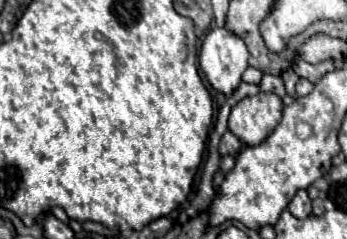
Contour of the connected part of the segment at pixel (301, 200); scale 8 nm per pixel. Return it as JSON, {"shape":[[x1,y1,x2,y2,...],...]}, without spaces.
{"shape":[[300,189,300,191,294,195,294,199,290,201,290,205,288,205,288,211,290,211,294,217,298,217,298,219,304,219,304,217,308,217,308,215,312,213,312,201,310,201,308,193]]}

